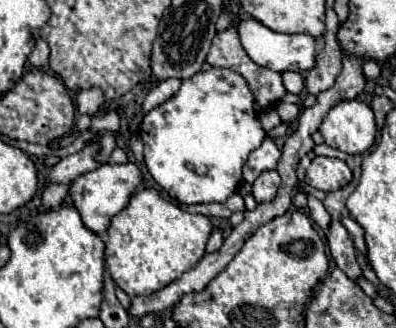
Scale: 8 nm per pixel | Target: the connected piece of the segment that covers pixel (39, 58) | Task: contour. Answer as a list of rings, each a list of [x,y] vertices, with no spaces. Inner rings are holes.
[[[37,39],[31,55],[29,55],[29,63],[35,67],[47,67],[49,65],[49,47],[43,39]]]

